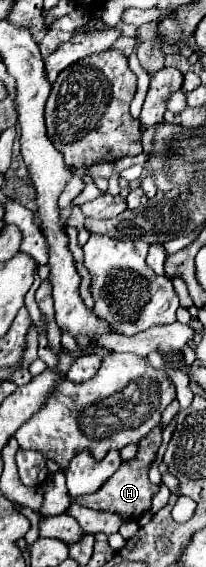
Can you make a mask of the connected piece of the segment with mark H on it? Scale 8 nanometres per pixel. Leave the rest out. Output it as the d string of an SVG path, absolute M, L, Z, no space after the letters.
M158 425L154 431L150 431L150 435L146 435L146 439L142 439L142 443L138 443L136 457L130 459L130 461L124 461L122 467L118 467L118 471L98 491L94 491L90 495L82 495L82 499L72 499L72 503L84 505L84 507L94 509L94 511L116 513L116 515L120 515L120 517L124 517L128 521L136 521L144 511L150 509L150 501L160 489L160 485L150 483L148 471L150 471L150 465L156 461L158 449L162 445L162 429L164 427Z

